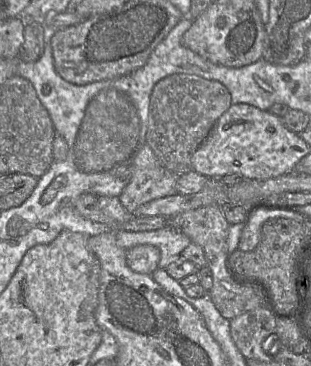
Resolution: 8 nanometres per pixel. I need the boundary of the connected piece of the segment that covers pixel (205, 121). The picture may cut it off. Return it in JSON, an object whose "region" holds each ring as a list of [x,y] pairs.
{"region":[[[176,73],[166,76],[155,84],[150,95],[146,143],[164,168],[177,175],[186,174],[193,170],[191,158],[194,152],[231,104],[230,92],[219,81],[189,74]]]}

